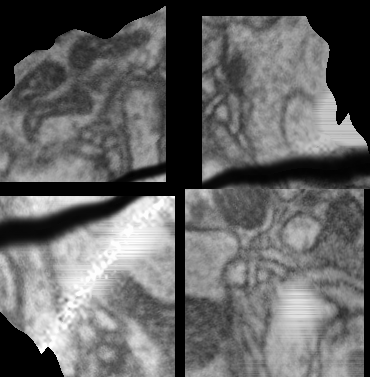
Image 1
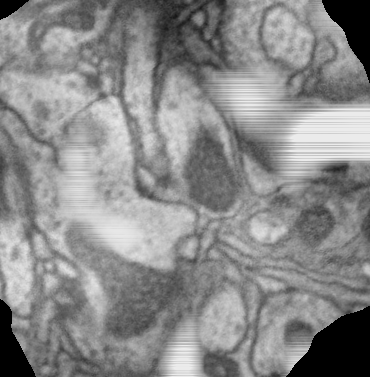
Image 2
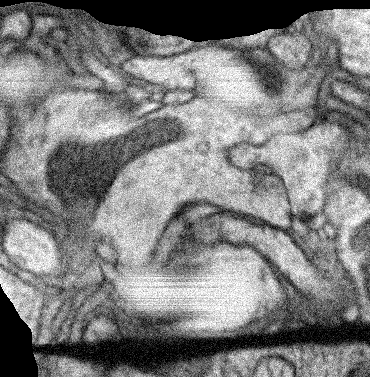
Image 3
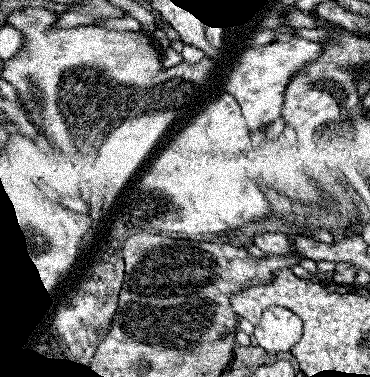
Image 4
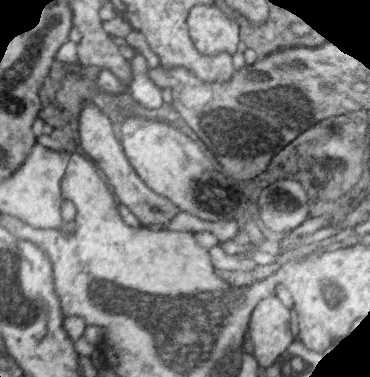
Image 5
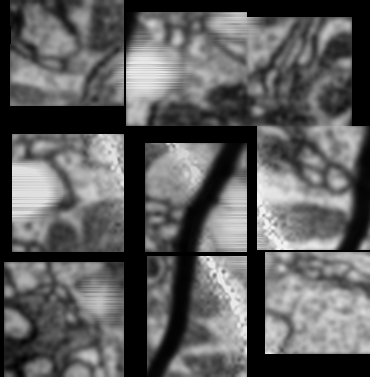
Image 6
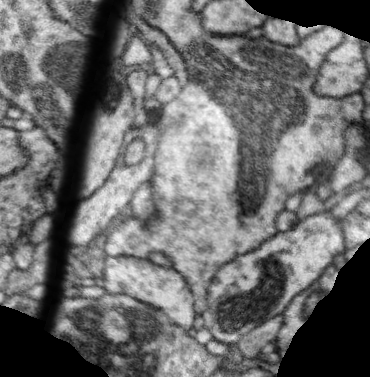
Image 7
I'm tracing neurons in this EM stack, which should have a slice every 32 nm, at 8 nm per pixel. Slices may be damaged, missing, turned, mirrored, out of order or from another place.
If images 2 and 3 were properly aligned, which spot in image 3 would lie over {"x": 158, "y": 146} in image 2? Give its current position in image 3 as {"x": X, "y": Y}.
{"x": 230, "y": 235}

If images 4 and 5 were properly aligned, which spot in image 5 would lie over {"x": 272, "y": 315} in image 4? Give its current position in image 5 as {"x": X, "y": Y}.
{"x": 207, "y": 49}

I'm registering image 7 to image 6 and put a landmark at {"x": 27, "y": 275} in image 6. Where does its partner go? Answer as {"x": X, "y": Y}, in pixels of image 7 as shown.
{"x": 129, "y": 278}

